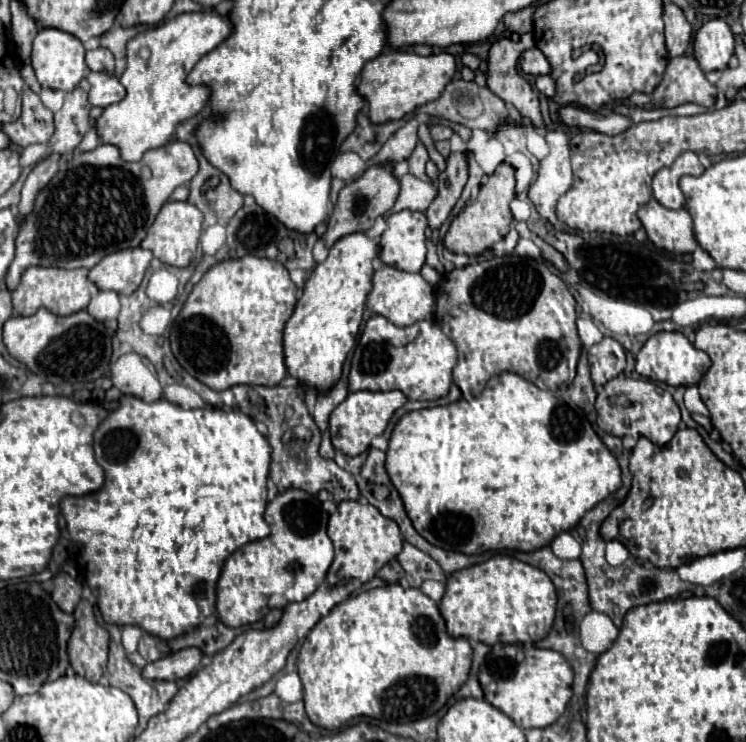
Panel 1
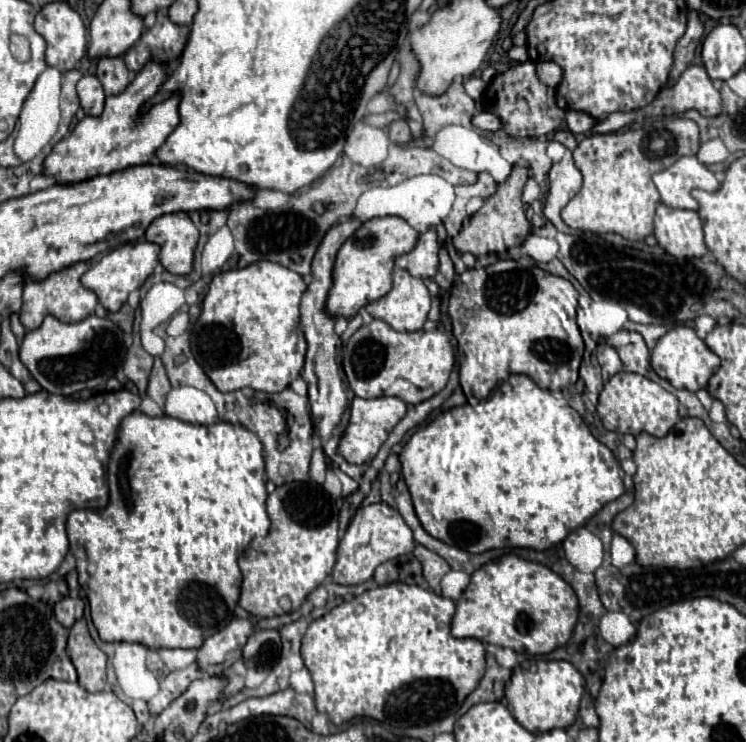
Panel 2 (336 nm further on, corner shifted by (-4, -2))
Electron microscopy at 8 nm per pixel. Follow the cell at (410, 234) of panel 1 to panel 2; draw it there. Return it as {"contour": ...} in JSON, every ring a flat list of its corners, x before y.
{"contour":[[429,230,419,236,415,248,403,256,395,258,395,266,405,268,409,274,419,278,433,278,439,268,439,242,435,230]]}

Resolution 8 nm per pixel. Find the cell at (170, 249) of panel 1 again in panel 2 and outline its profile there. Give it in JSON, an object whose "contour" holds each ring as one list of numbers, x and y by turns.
{"contour":[[185,212,155,218,145,232,145,240,161,246,159,262,171,274,189,274,193,270,193,252,199,230]]}

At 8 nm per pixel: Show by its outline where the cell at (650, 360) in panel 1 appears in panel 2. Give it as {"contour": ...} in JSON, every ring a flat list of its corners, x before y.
{"contour":[[675,326,673,330,669,330,663,338,659,338,657,346,651,352,651,366,661,378,669,380,673,388,685,388,693,392,707,386,709,378,717,372,719,362,719,356,711,352,707,344,689,326]]}

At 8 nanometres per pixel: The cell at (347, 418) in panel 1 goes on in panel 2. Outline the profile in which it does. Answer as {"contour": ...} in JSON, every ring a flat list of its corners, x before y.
{"contour":[[381,396,381,398,373,398,373,400,355,398,351,404,349,424,347,424,343,440,339,444,339,454,351,464,369,464,375,458,375,454,379,452,381,444,387,440,393,426,405,416,405,412,407,412,405,402,395,396]]}

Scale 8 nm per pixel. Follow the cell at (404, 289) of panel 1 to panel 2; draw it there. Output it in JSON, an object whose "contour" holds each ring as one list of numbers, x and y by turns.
{"contour":[[401,268,393,270,393,288,389,290,389,294,385,294,383,298,379,298,375,302,369,302,365,306,365,310,373,318,379,318,379,320,387,322,397,332,415,332,415,330,421,330,423,324,425,324,425,320,427,320,429,308,431,308,431,296,429,296,429,290,427,290,425,282,421,278,411,276,407,270,401,270]]}

